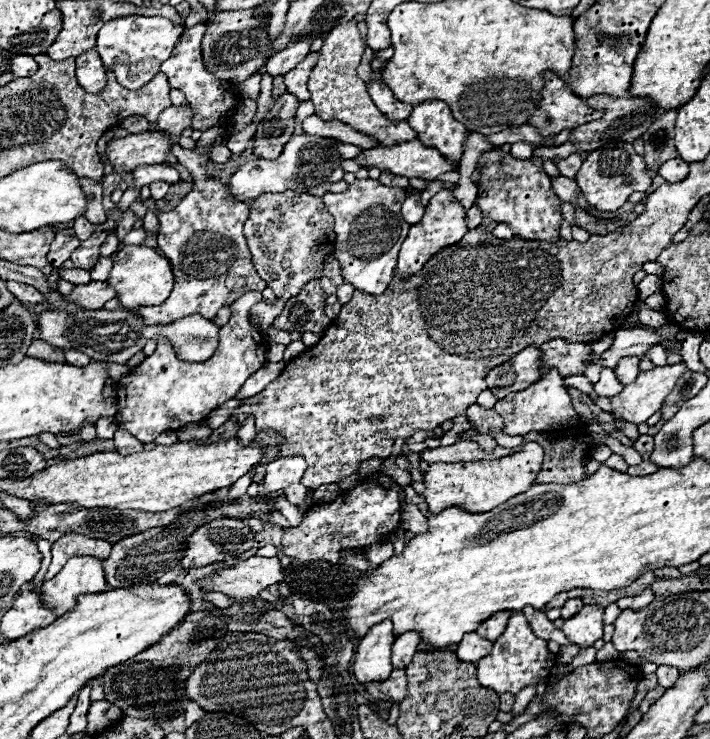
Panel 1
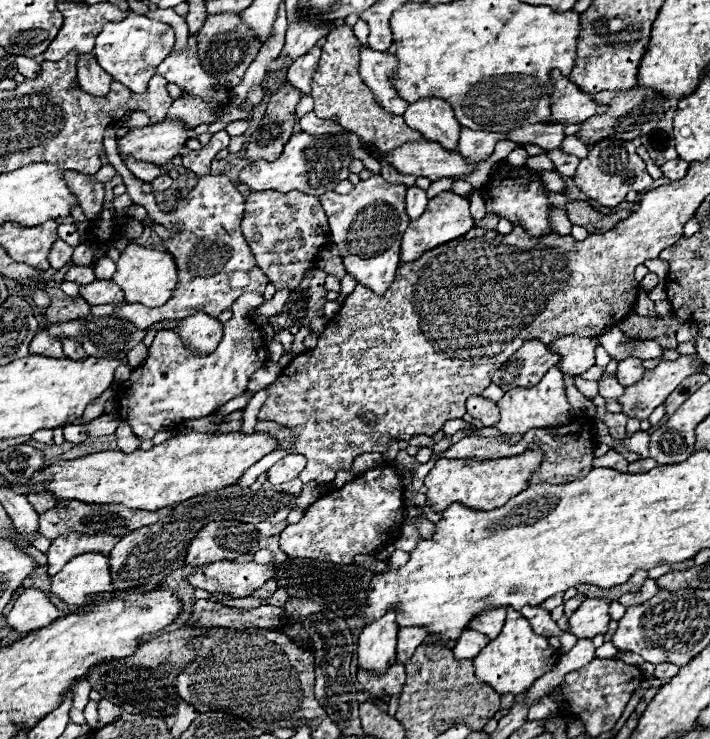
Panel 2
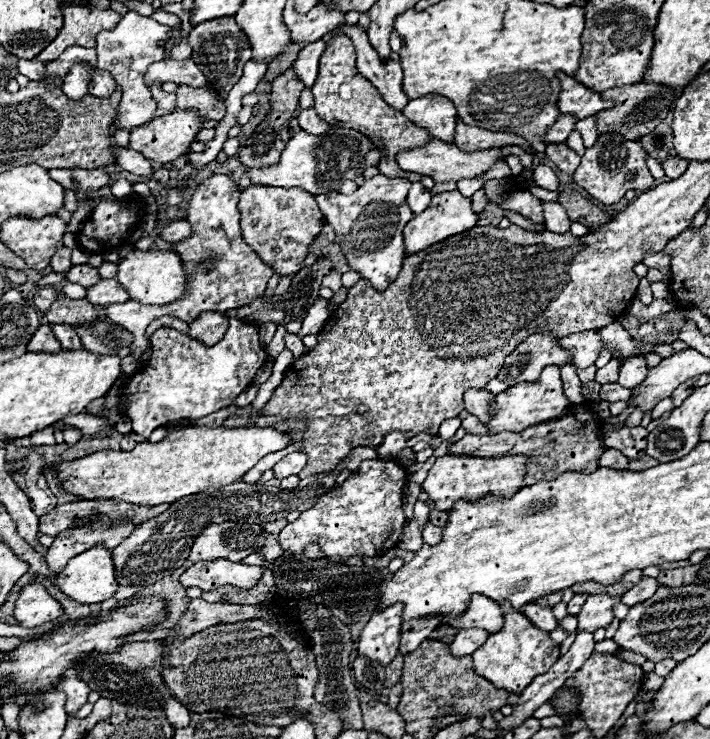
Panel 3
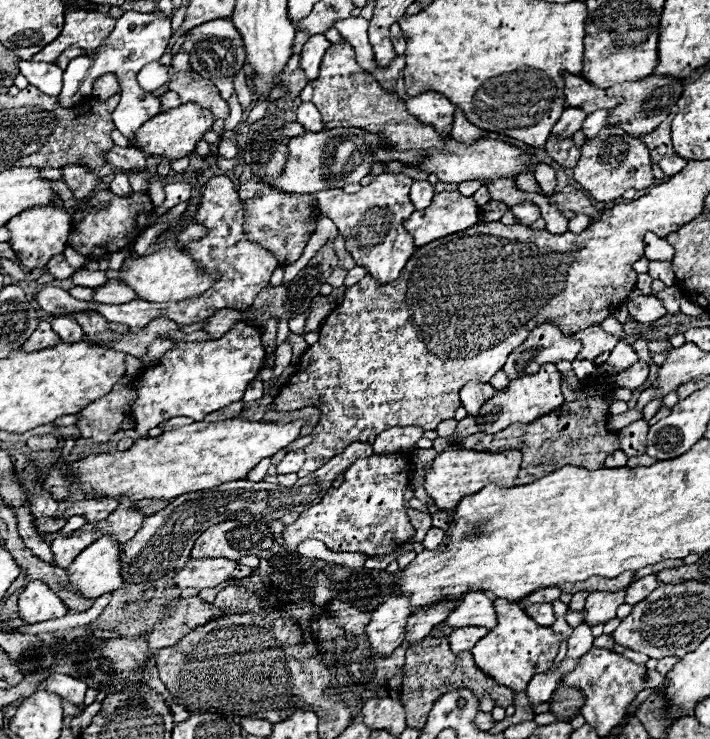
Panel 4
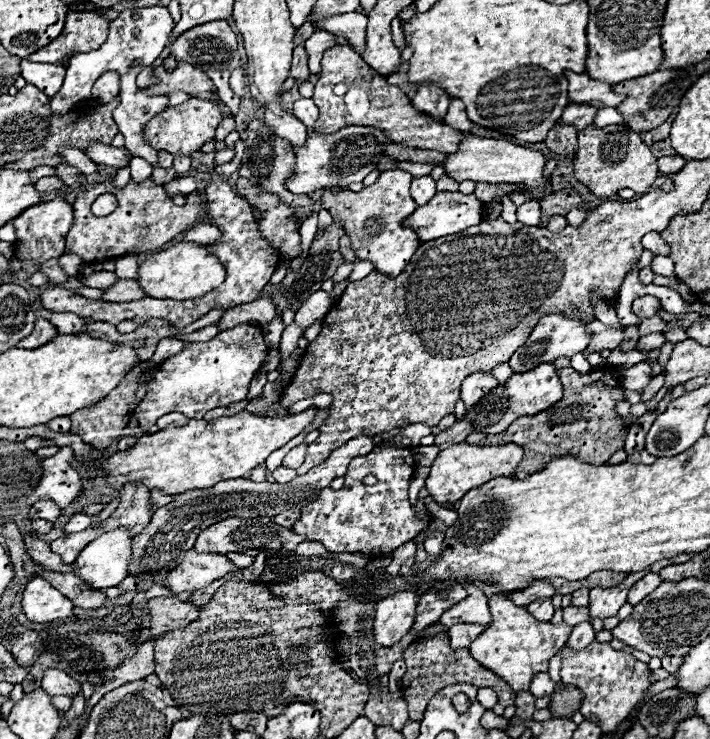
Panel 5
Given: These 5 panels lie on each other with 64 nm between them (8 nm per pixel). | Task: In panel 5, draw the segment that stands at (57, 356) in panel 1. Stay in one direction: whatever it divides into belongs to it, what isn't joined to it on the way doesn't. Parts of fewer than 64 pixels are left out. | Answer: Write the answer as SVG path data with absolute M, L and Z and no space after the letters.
M38 318L36 322L34 322L34 330L32 330L32 334L28 336L28 338L22 338L16 346L20 346L20 348L26 348L26 350L32 350L32 348L36 348L36 346L42 346L44 342L48 342L48 340L52 340L54 336L58 334L58 330L48 322L48 320L44 320L44 318Z

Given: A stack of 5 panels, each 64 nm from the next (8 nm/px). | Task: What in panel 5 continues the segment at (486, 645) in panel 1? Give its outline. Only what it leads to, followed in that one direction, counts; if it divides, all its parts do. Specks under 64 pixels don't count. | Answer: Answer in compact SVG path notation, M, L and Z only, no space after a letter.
M464 622L464 624L450 626L448 636L450 636L450 644L452 644L452 648L468 648L468 646L472 644L472 640L478 638L482 632L484 632L484 626Z

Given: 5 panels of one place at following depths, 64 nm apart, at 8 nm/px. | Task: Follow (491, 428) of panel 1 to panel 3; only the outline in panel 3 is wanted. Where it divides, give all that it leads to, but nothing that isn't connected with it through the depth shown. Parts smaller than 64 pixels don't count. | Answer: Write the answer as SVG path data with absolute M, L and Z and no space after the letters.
M466 390L464 392L466 410L470 414L474 414L476 418L480 418L480 422L484 422L484 424L492 418L492 412L490 412L490 404L494 402L492 398L494 398L494 394L488 390Z

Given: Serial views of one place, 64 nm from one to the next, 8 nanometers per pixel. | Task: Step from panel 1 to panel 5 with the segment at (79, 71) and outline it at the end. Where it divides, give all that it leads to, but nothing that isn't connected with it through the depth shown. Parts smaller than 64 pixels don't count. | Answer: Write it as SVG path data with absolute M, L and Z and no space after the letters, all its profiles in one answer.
M104 72L92 86L92 100L110 102L120 94L120 74Z

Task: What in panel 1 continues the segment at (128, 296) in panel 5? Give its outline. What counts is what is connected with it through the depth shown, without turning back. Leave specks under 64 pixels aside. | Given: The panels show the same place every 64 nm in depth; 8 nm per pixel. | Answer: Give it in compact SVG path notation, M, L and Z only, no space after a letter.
M90 282L90 284L82 284L76 286L72 290L72 294L64 296L68 302L76 302L80 306L84 306L86 310L98 310L102 308L108 300L116 298L116 290L110 288L106 282Z

